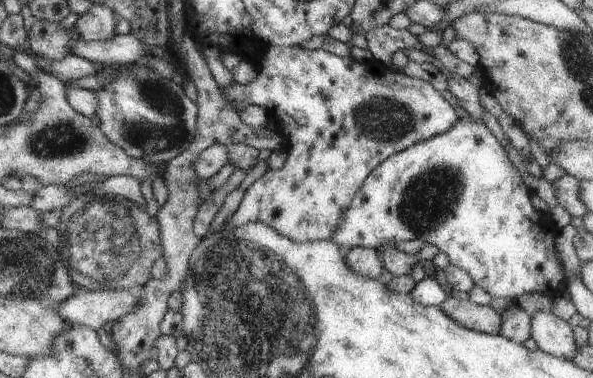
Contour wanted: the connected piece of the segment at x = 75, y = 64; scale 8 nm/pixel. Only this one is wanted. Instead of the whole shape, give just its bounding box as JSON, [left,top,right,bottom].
[34,53,103,83]

